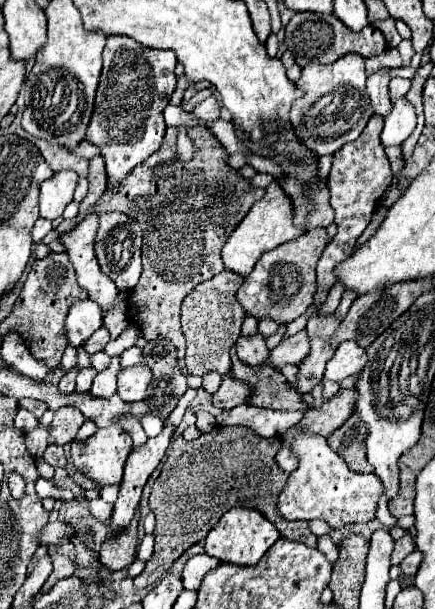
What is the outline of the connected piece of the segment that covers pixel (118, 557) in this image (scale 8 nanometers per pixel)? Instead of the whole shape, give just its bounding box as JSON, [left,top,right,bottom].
[99,513,139,571]

